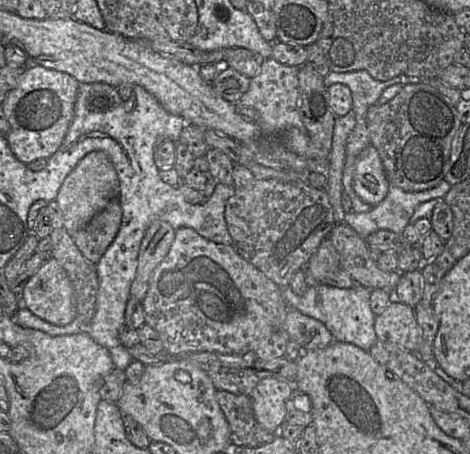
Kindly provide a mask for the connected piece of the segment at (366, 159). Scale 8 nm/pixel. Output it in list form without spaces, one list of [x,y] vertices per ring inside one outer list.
[[[371,144],[356,159],[353,187],[362,201],[372,206],[379,204],[388,193],[390,182],[379,153]]]

